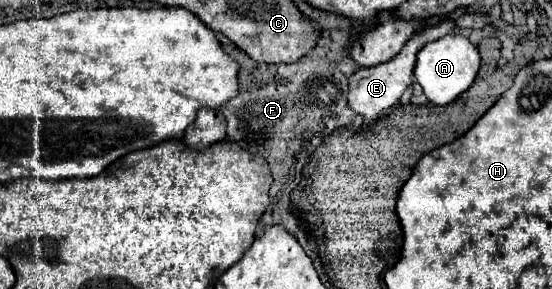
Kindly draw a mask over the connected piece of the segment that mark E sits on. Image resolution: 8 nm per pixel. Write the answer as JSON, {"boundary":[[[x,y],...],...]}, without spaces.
{"boundary":[[[450,18],[442,20],[438,24],[430,24],[430,26],[422,28],[422,30],[418,30],[416,36],[412,36],[404,44],[402,52],[396,58],[392,58],[390,62],[376,64],[372,68],[360,68],[358,72],[354,72],[350,76],[350,94],[348,94],[350,108],[356,110],[358,114],[362,114],[366,118],[366,122],[374,122],[376,118],[380,118],[382,112],[392,108],[400,100],[402,92],[412,84],[412,80],[414,80],[414,66],[416,66],[416,54],[420,52],[420,48],[426,46],[428,42],[434,42],[434,40],[450,34],[454,28],[456,28],[456,22],[450,20]]]}

